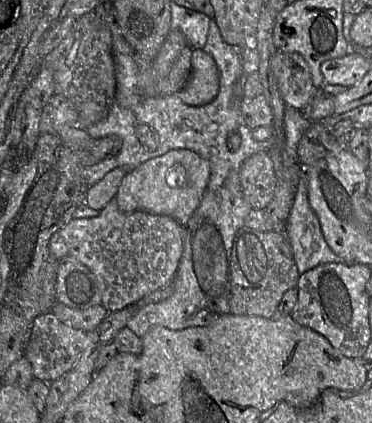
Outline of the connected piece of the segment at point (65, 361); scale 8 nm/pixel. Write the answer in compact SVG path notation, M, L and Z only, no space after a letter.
M51 312L37 316L33 321L29 342L24 352L24 357L32 365L34 379L49 383L64 377L85 349L87 335L88 333L83 330L64 324Z

